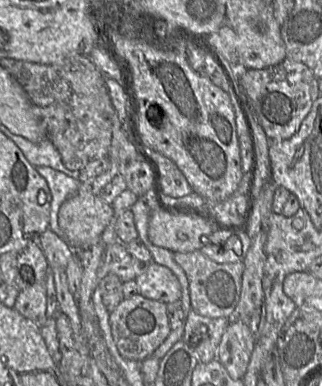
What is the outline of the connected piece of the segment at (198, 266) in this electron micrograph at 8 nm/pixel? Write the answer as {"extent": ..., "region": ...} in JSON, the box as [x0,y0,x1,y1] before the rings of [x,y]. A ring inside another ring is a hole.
{"extent":[173,251,244,318],"region":[[[200,251],[175,252],[173,253],[173,259],[187,276],[192,310],[209,318],[227,318],[233,312],[240,297],[241,278],[244,270],[242,261],[216,263]]]}

